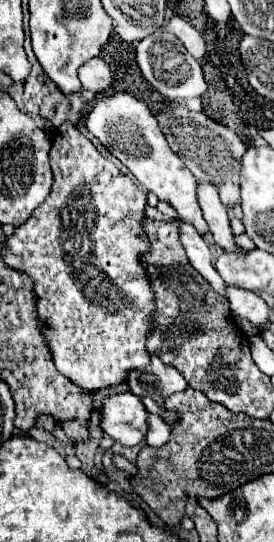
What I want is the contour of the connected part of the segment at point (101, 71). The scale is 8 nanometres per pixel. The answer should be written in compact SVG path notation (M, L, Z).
M93 58L79 68L79 80L89 92L105 92L113 86L113 68L103 58Z

